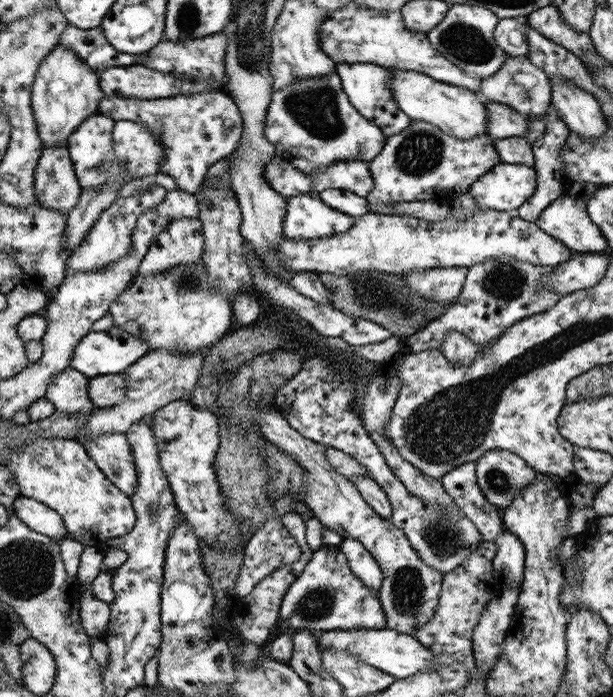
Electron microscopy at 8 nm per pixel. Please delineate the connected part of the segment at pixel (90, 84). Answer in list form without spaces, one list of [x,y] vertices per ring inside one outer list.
[[[57,45],[50,51],[46,58],[41,60],[38,65],[35,79],[31,85],[31,107],[36,123],[36,130],[42,146],[50,148],[51,146],[68,146],[70,136],[89,116],[100,112],[101,100],[105,98],[104,90],[101,88],[98,73],[91,68],[77,55],[77,52]]]

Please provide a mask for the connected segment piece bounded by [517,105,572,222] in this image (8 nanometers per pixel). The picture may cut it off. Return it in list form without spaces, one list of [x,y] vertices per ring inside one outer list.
[[[550,105],[546,109],[543,121],[545,124],[543,135],[531,144],[535,164],[534,169],[537,173],[536,191],[534,191],[534,195],[530,196],[530,199],[528,199],[525,204],[522,204],[522,207],[517,209],[519,213],[518,217],[521,220],[529,222],[536,222],[536,220],[540,218],[540,214],[542,214],[554,200],[563,196],[564,190],[572,185],[572,180],[565,172],[566,165],[561,157],[562,147],[571,132],[566,124],[562,122],[554,105]]]

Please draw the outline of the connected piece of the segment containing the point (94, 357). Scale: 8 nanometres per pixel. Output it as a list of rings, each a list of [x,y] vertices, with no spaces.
[[[112,326],[104,332],[90,331],[86,334],[84,340],[76,345],[69,365],[78,369],[78,372],[85,373],[91,379],[102,375],[122,373],[134,364],[134,361],[140,360],[146,354],[148,354],[147,344],[139,336],[122,331],[118,326]]]

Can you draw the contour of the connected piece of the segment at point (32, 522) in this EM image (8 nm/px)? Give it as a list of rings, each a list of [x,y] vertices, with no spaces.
[[[20,494],[13,503],[13,513],[25,521],[34,532],[42,533],[55,541],[73,538],[61,513],[47,504],[42,504],[42,501],[34,500],[33,497]]]

